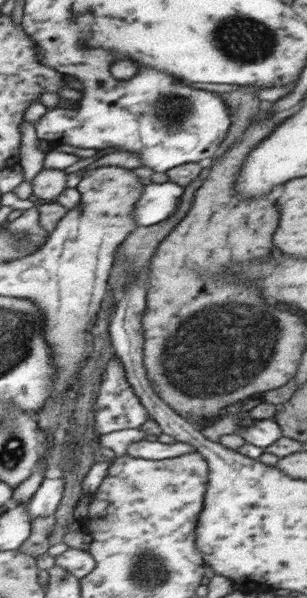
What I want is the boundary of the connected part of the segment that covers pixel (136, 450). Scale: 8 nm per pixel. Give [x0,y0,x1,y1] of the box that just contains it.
[126,440,196,460]

